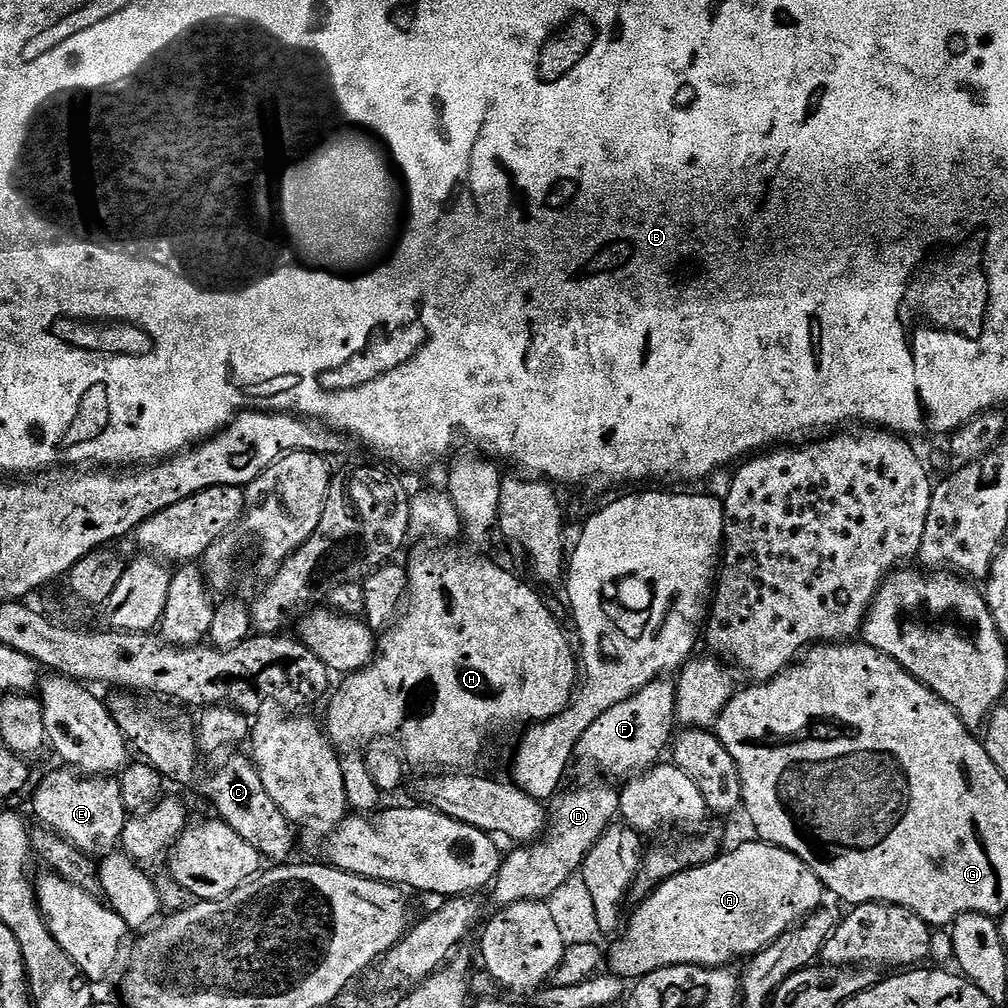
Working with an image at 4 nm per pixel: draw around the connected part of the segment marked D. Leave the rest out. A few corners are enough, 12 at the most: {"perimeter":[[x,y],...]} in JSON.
{"perimeter":[[584,784],[551,801],[542,835],[513,847],[496,906],[547,901],[620,815],[620,793]]}

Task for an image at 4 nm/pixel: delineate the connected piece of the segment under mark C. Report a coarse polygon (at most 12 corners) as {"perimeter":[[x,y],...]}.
{"perimeter":[[247,755],[209,778],[208,800],[265,861],[296,848],[291,820]]}

